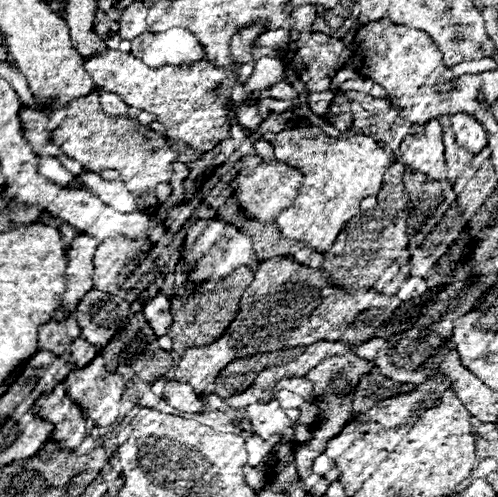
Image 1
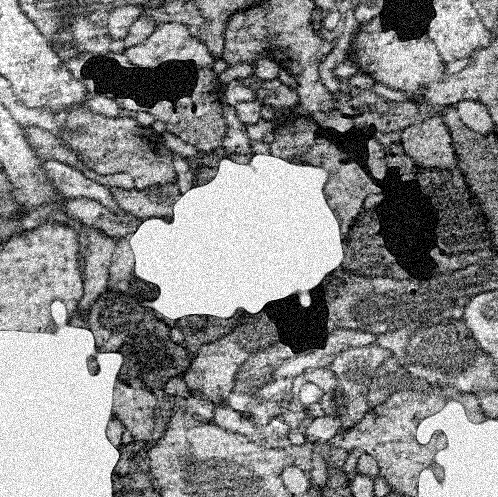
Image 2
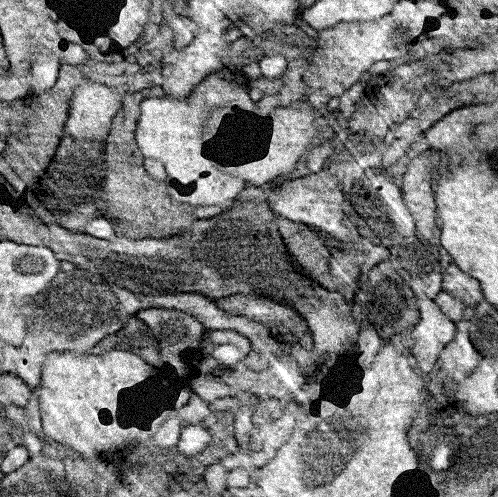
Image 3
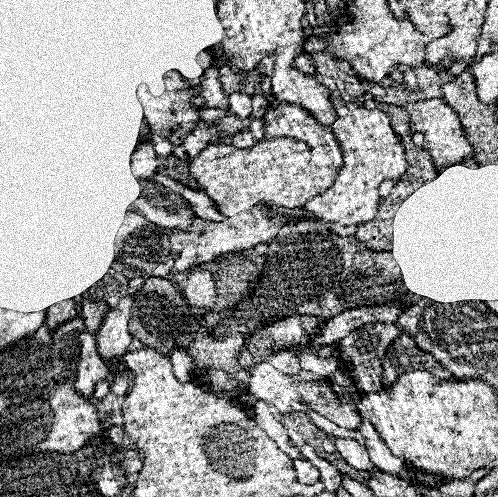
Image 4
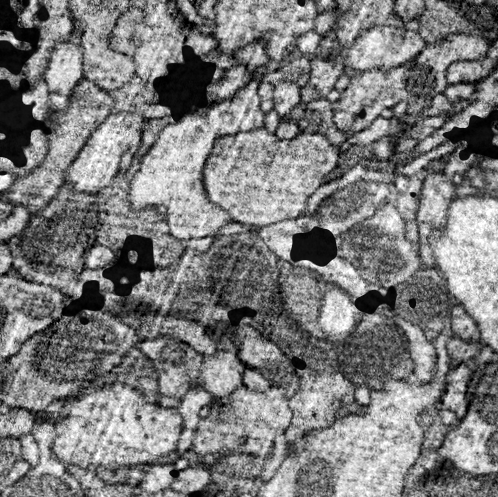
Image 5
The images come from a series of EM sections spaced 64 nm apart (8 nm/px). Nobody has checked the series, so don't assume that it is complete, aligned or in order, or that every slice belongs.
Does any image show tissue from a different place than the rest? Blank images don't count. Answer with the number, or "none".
none

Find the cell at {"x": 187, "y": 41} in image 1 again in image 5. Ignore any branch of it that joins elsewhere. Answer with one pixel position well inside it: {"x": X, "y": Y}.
{"x": 383, "y": 48}

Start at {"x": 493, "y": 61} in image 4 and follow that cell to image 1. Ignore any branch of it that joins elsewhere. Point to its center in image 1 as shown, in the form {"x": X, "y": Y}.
{"x": 474, "y": 137}

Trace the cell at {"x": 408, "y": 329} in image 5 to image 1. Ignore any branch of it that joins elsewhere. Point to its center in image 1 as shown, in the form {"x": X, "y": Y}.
{"x": 98, "y": 393}

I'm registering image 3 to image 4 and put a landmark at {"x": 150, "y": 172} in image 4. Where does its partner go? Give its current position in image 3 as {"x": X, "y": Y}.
{"x": 358, "y": 124}

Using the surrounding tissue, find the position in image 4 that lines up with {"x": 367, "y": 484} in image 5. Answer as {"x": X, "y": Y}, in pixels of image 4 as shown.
{"x": 176, "y": 458}

